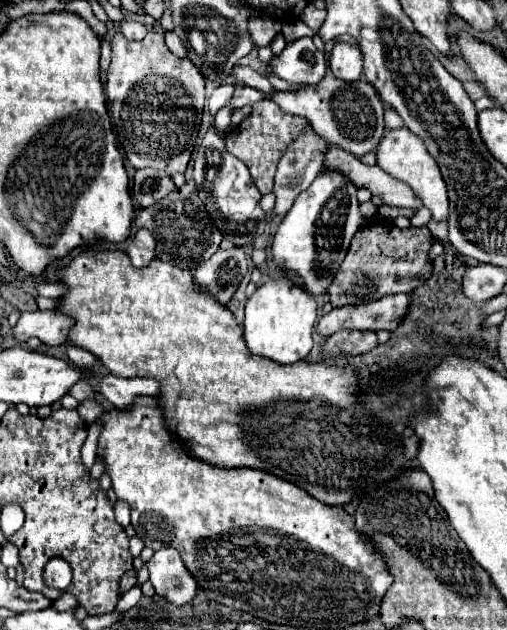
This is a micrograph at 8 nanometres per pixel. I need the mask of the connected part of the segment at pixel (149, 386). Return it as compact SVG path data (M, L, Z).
M107 375L99 381L97 393L117 409L123 409L129 407L137 395L157 395L159 387L151 379L121 379L115 375Z

